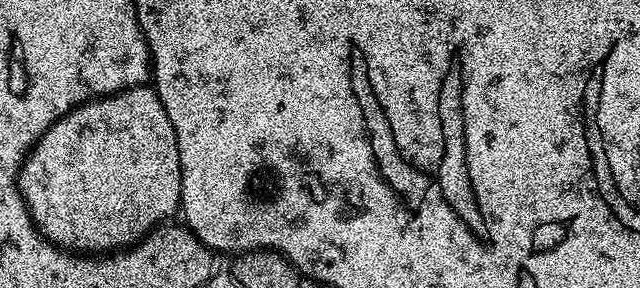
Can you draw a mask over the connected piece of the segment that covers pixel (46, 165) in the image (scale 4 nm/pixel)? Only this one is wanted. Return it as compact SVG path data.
M152 86L129 87L125 91L116 91L113 95L102 95L72 107L63 117L54 121L37 139L21 170L17 173L17 188L25 198L25 206L29 208L29 215L33 219L38 231L55 246L70 253L112 253L128 249L135 243L140 243L150 231L162 226L172 215L178 214L181 206L181 166L179 165L179 145L175 137L175 129L171 125L171 117L167 117L167 109L163 109L163 101L159 101Z

